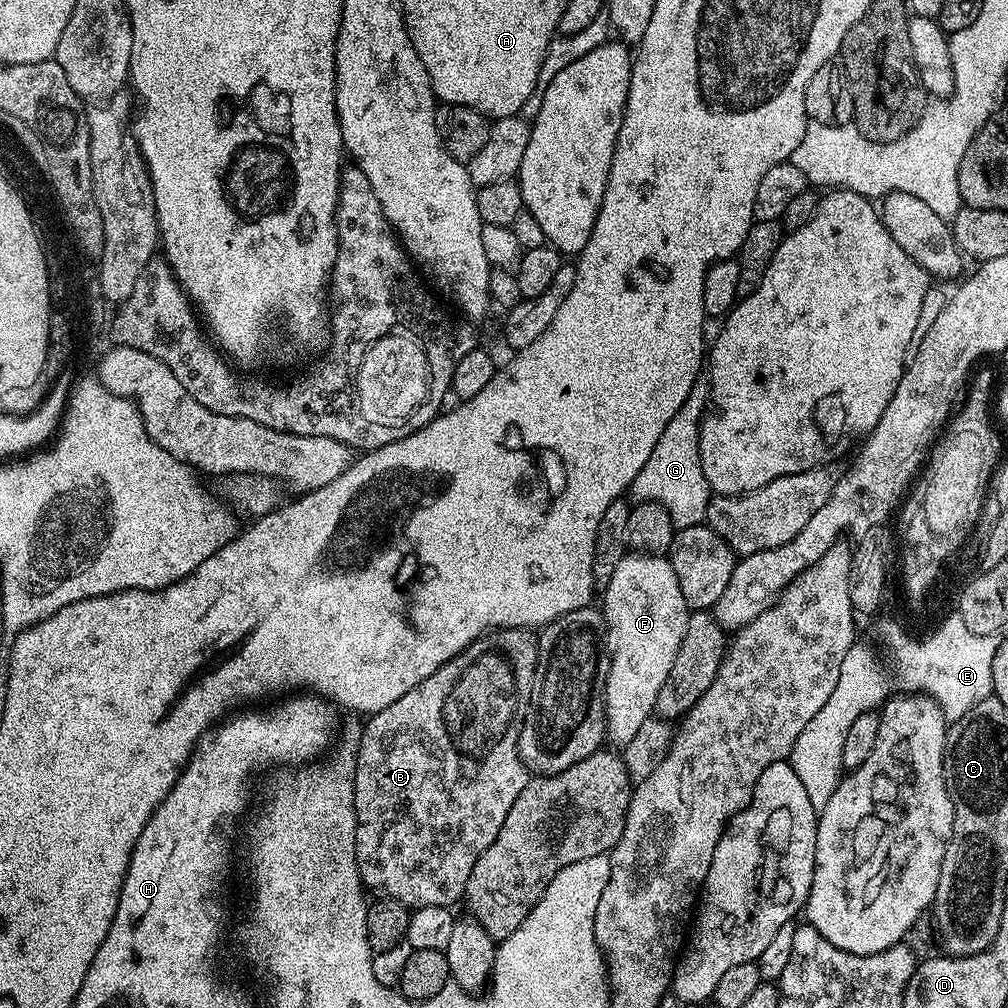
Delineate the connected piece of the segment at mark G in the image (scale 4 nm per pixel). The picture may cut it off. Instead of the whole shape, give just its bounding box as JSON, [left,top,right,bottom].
[630,374,712,530]

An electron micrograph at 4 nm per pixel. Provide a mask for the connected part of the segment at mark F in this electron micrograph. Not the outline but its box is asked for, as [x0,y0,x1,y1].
[602,554,690,746]

